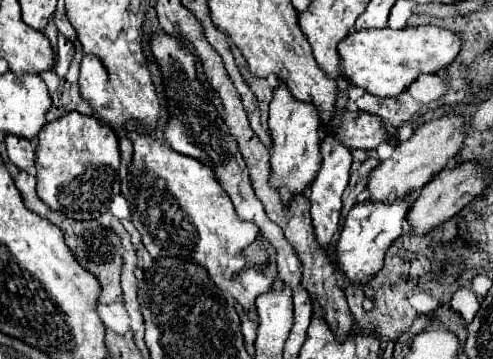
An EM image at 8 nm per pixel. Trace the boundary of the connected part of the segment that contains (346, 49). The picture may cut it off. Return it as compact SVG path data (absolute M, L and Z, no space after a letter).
M407 26L401 30L359 30L349 34L339 44L343 74L369 94L389 98L405 92L421 74L435 74L447 68L461 50L461 36L439 26Z

